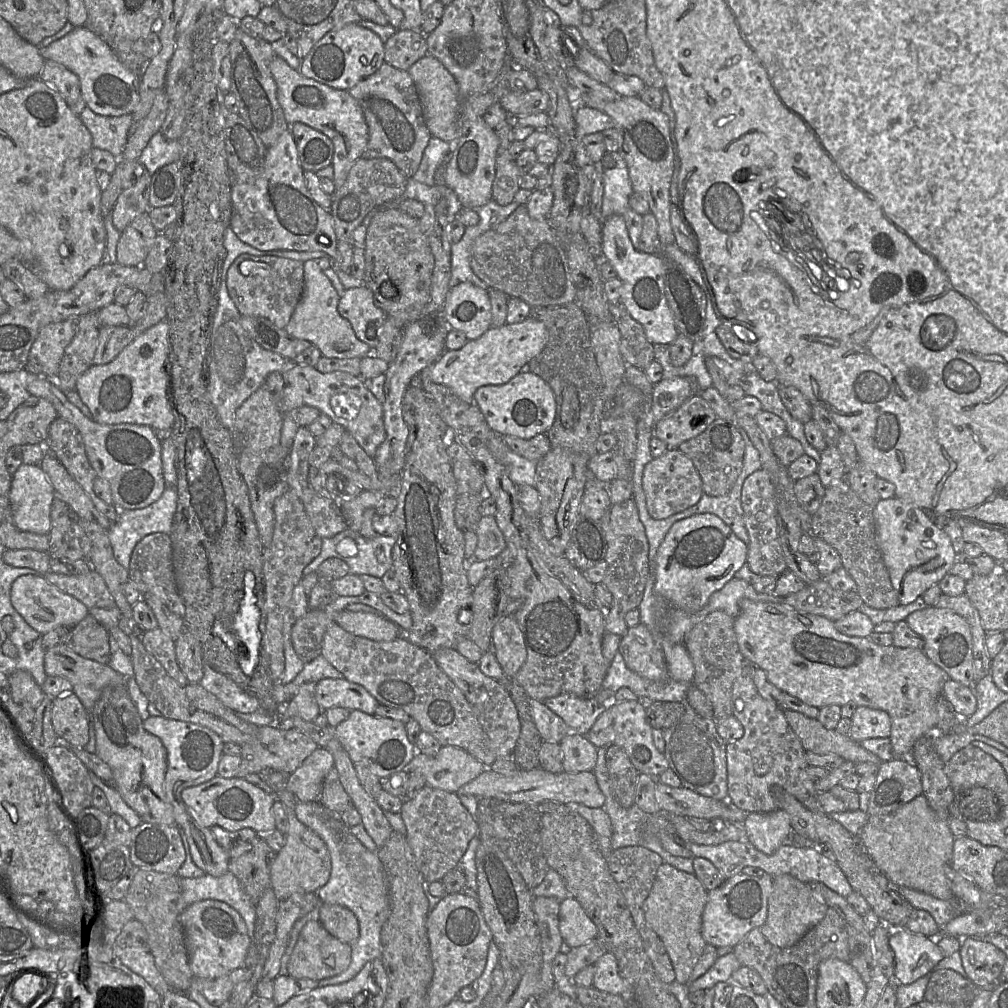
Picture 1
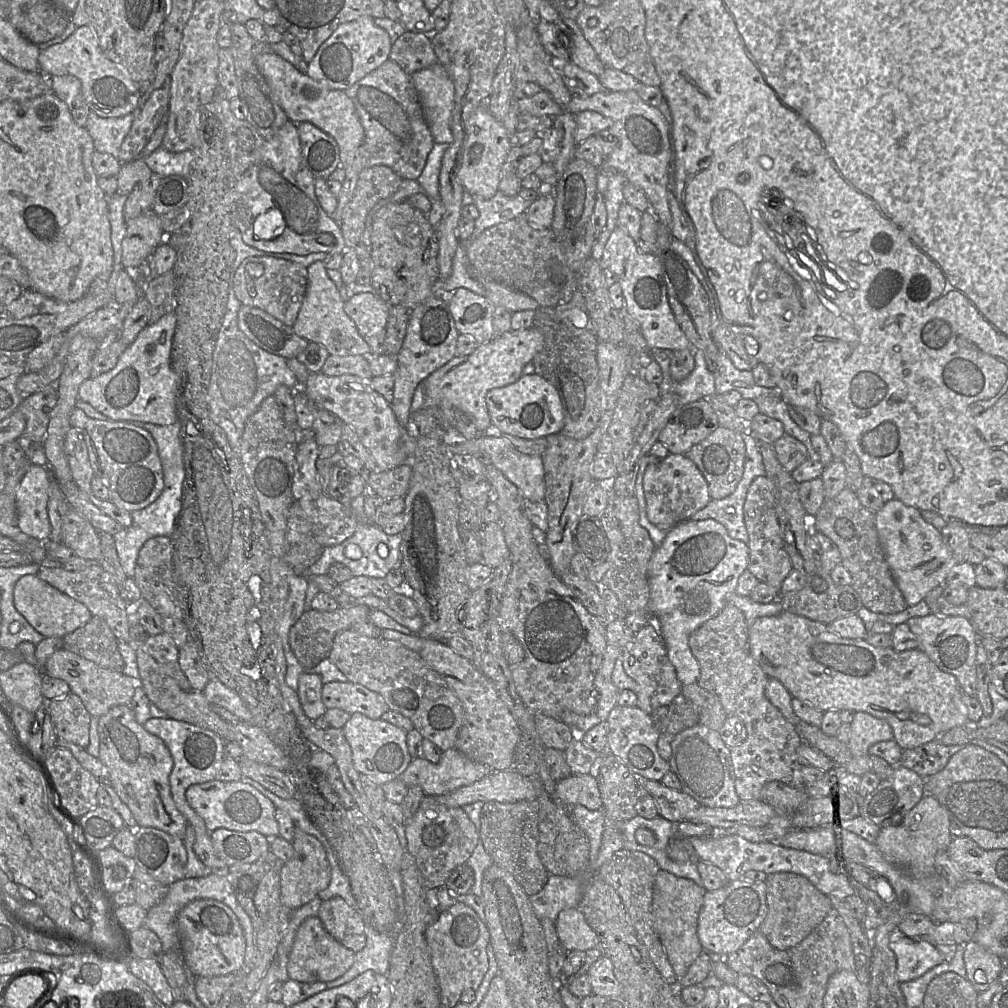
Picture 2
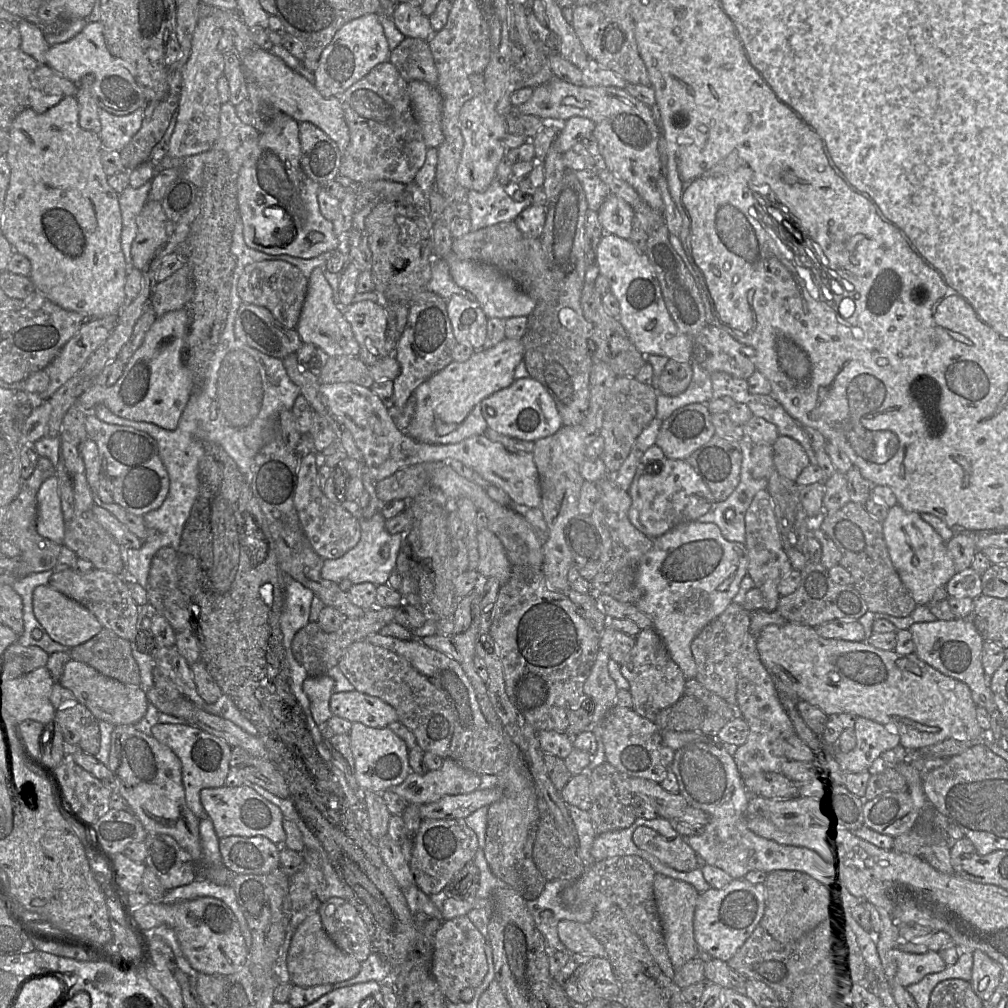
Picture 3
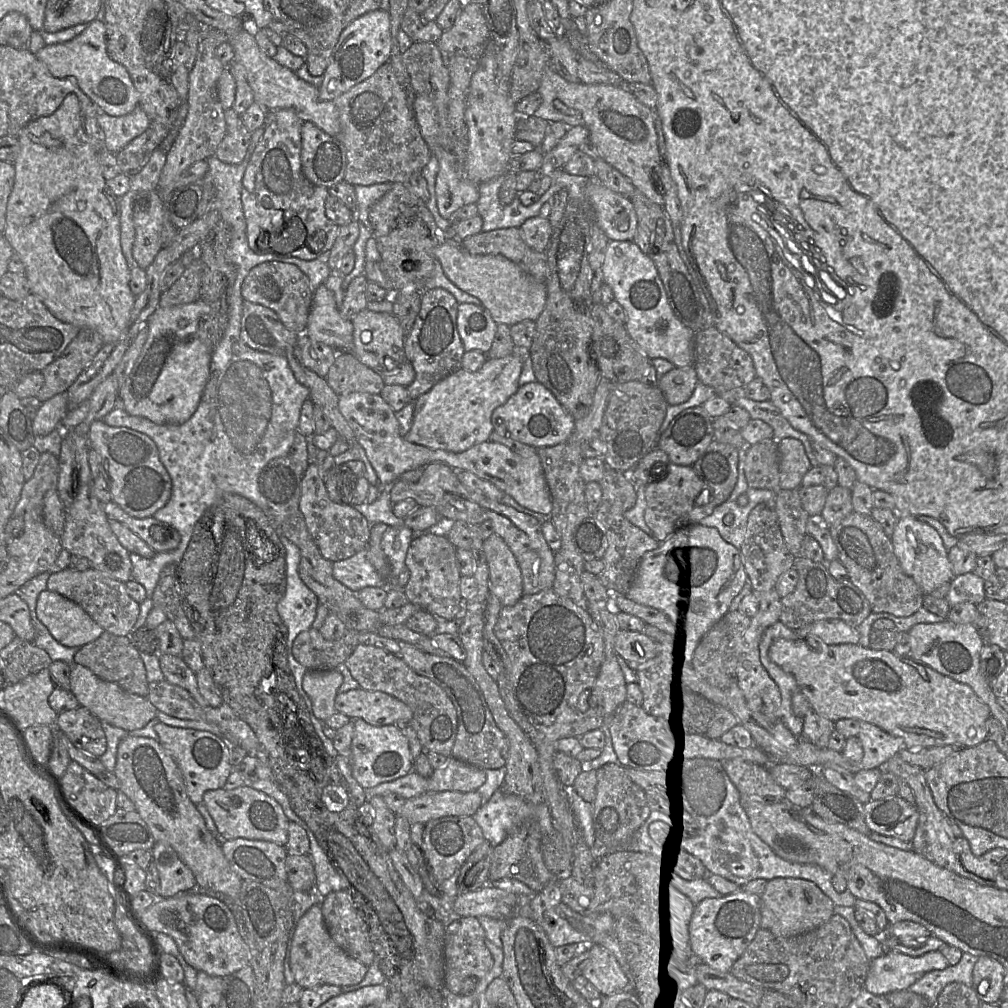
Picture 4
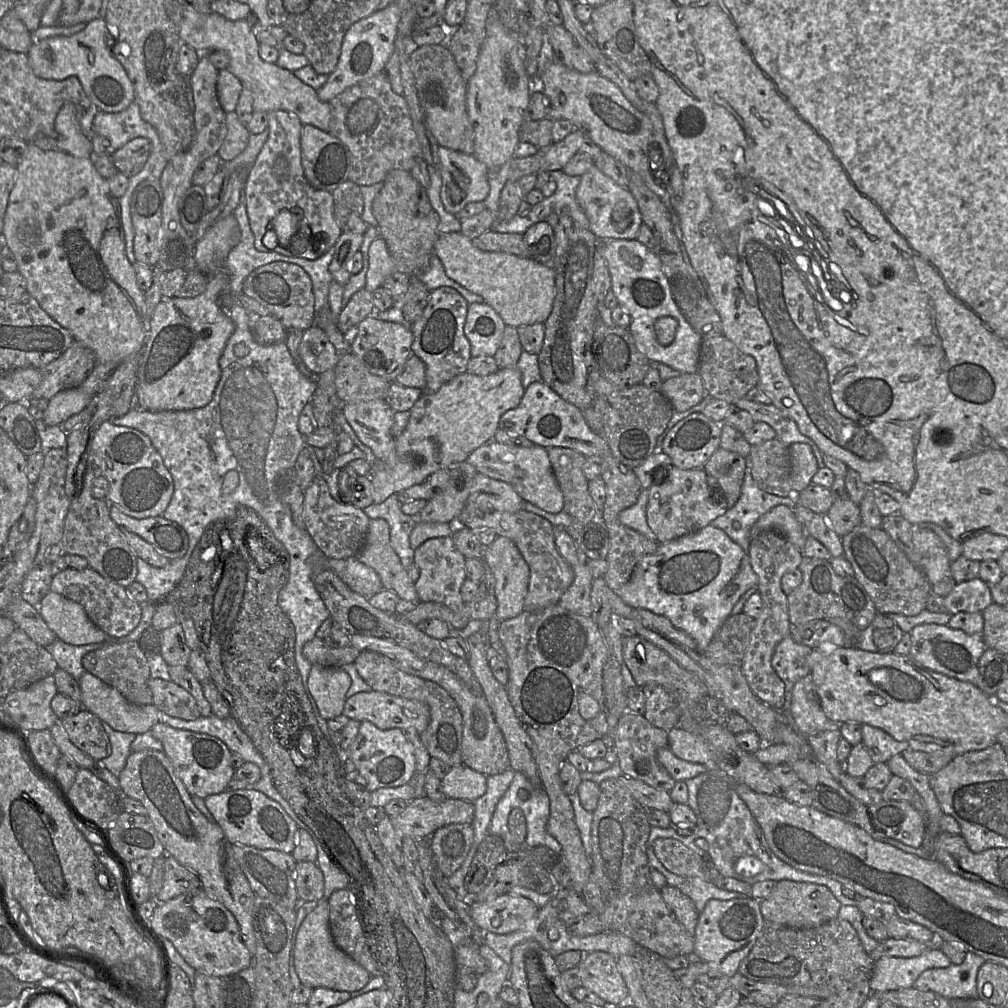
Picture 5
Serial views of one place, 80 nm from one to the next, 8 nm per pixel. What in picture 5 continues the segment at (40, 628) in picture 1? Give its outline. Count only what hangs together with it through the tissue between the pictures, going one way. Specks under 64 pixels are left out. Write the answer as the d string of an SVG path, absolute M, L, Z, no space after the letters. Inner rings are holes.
M49 591L41 600L38 613L57 639L65 643L86 645L110 638L90 620L81 605L59 593Z

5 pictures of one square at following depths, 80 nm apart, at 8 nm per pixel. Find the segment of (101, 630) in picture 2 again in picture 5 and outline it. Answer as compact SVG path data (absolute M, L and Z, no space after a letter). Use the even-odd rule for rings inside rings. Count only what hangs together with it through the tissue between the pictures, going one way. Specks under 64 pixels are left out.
M108 638L99 649L86 653L82 664L86 671L117 689L127 701L136 705L152 704L152 695L148 687L150 668L147 655L137 641L119 642Z

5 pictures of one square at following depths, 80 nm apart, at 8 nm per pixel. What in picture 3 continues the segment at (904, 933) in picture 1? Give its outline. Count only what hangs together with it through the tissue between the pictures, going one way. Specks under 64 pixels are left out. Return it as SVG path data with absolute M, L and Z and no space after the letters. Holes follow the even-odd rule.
M895 947L893 953L897 962L896 978L905 988L919 982L926 975L943 971L947 967L937 951L916 954Z

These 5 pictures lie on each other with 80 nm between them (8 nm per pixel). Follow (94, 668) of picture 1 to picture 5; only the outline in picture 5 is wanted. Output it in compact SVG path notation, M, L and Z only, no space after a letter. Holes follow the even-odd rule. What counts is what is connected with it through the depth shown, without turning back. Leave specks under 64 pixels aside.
M88 671L82 674L78 684L81 691L82 707L98 716L102 722L108 723L114 730L139 734L149 731L153 725L159 722L159 709L155 705L136 705L127 701L117 689Z

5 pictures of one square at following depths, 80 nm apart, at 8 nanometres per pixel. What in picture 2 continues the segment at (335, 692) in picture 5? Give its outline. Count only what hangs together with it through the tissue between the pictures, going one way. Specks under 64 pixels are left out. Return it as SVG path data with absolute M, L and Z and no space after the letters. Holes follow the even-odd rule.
M304 672L299 677L296 693L302 710L312 721L324 716L327 710L322 701L323 684L318 674Z

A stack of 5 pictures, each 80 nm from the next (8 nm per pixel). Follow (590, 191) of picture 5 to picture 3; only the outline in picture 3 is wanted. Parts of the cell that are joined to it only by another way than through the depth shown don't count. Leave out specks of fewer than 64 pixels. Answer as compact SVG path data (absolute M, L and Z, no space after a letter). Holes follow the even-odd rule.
M612 193L606 197L598 210L603 231L627 240L631 238L634 215L633 207Z

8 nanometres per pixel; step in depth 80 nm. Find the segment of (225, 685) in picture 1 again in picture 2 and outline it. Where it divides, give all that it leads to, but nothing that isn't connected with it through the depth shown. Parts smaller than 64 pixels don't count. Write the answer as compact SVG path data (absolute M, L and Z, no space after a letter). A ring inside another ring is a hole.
M210 678L203 693L211 705L221 706L239 719L252 722L252 715L242 698L219 680Z

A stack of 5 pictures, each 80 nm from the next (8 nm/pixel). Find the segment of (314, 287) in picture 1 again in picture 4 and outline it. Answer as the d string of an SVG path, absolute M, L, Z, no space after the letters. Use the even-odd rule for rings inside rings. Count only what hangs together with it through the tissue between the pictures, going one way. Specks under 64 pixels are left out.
M320 285L313 293L312 307L304 335L322 342L337 352L351 352L354 327L341 316L334 294Z

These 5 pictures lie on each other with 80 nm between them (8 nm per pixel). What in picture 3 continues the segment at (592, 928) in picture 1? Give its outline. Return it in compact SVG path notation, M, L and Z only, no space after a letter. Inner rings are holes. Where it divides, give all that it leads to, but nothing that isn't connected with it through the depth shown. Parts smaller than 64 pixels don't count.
M561 920L558 923L558 935L565 950L595 958L607 958L602 944L588 930L586 924L572 920Z

